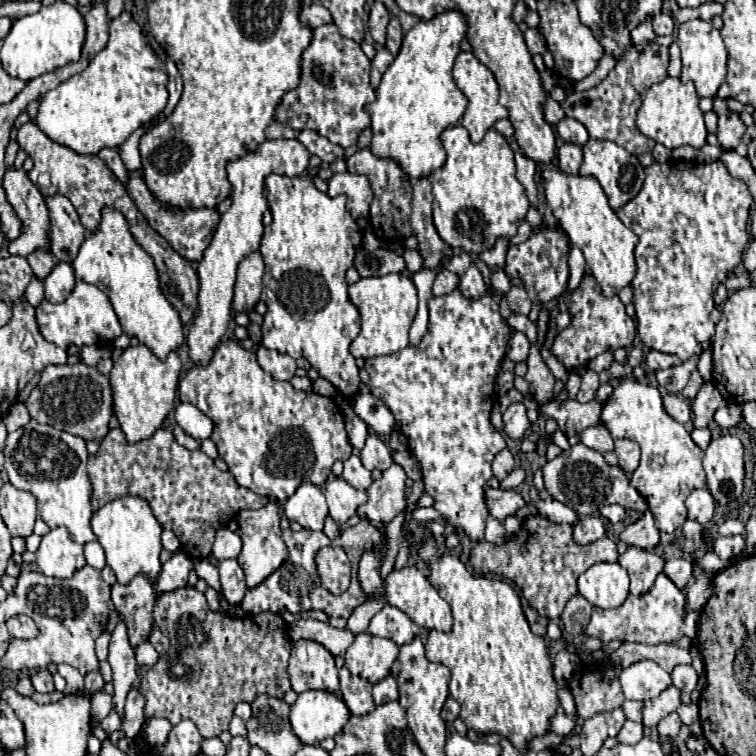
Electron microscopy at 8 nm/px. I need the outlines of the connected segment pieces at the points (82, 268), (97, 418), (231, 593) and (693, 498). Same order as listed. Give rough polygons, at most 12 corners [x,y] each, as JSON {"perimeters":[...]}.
{"perimeters":[[[103,206],[71,264],[159,360],[185,342],[151,256]],[[47,366],[25,404],[33,420],[101,440],[109,378]],[[221,560],[223,596],[239,604],[245,576],[237,560]],[[707,488],[693,490],[685,500],[691,520],[707,524],[715,512]]]}

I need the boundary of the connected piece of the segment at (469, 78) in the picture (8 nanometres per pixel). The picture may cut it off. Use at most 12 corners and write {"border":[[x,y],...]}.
{"border":[[473,52],[453,66],[455,84],[469,106],[461,118],[471,142],[509,110],[499,88]]}

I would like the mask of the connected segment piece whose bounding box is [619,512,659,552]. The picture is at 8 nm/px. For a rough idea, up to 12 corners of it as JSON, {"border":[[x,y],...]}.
{"border":[[651,512],[627,526],[619,538],[627,546],[651,552],[659,530]]}

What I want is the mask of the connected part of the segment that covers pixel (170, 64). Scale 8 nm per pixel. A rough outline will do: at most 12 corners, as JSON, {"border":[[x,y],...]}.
{"border":[[157,54],[169,76],[169,102],[159,118],[165,118],[173,112],[181,98],[183,82],[175,68],[175,62]]}

